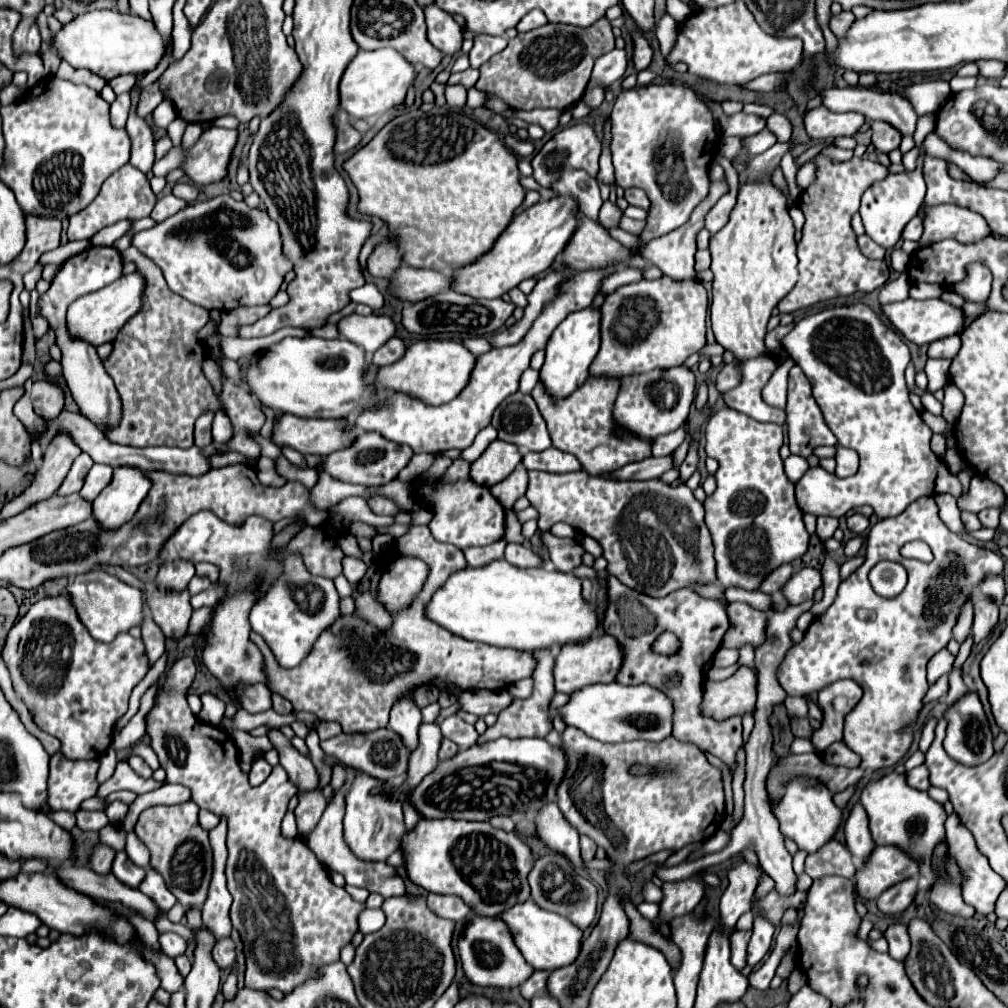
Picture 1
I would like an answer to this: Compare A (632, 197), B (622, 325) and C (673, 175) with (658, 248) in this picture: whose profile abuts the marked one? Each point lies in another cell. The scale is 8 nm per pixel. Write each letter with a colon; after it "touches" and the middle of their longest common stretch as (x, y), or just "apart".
A: apart
B: touches (678, 282)
C: touches (680, 225)

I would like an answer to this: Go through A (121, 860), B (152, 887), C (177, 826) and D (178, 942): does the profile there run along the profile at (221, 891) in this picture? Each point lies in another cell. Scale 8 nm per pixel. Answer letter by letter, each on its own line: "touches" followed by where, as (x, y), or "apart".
A: apart
B: apart
C: touches (211, 870)
D: apart

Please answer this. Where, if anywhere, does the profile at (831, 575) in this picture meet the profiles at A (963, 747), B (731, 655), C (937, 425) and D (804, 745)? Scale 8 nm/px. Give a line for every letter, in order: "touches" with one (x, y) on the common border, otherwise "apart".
A: apart
B: apart
C: apart
D: apart

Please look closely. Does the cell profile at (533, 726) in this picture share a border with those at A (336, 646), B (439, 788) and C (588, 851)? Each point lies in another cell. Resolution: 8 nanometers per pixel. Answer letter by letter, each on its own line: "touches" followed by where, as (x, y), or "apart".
A: touches (536, 663)
B: touches (510, 738)
C: apart

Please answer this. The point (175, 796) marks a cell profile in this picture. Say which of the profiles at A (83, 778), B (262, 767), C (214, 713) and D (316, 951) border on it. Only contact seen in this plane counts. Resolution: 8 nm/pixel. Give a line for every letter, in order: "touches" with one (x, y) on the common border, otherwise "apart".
A: apart
B: apart
C: apart
D: touches (182, 786)

